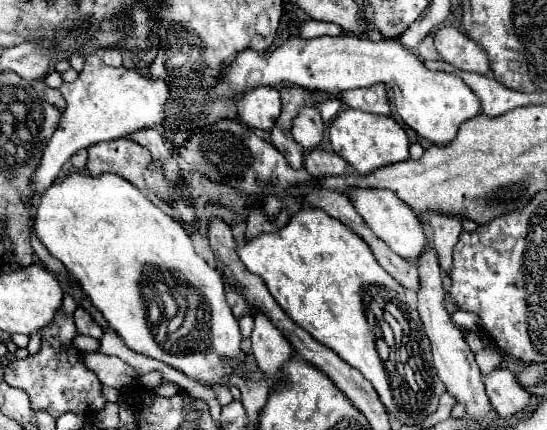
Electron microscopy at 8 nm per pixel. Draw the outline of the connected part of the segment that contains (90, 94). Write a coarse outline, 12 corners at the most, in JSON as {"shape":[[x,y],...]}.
{"shape":[[85,55],[65,111],[37,193],[79,149],[169,117],[171,89]]}

